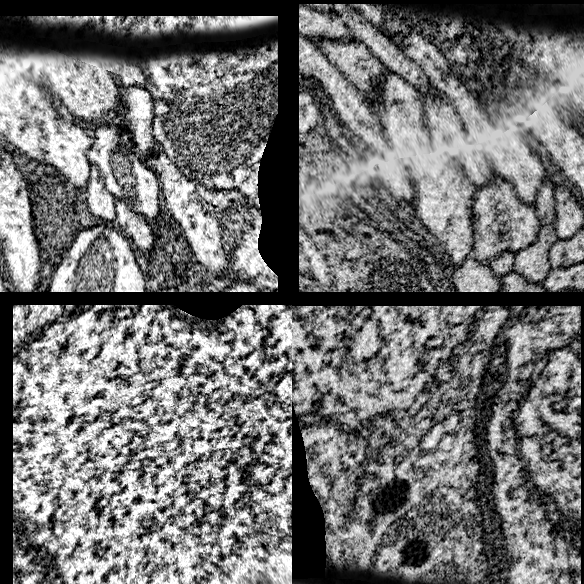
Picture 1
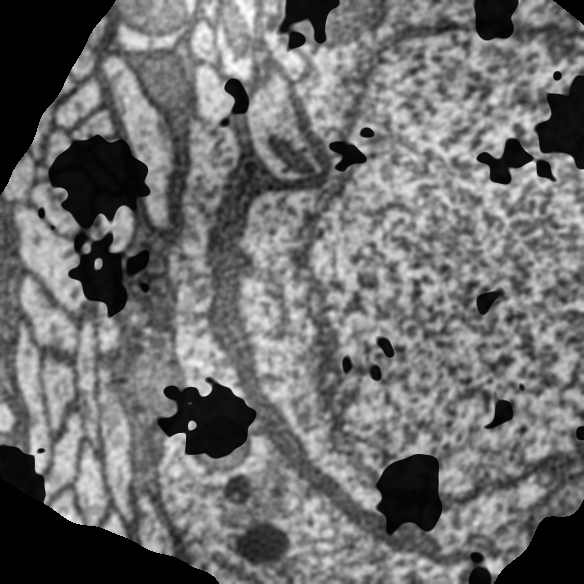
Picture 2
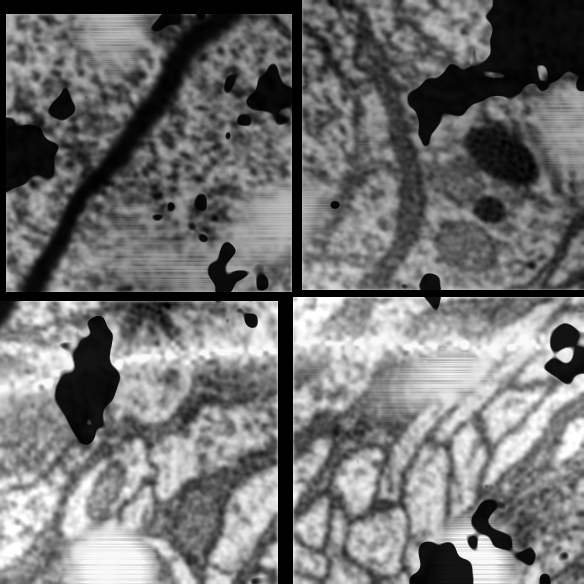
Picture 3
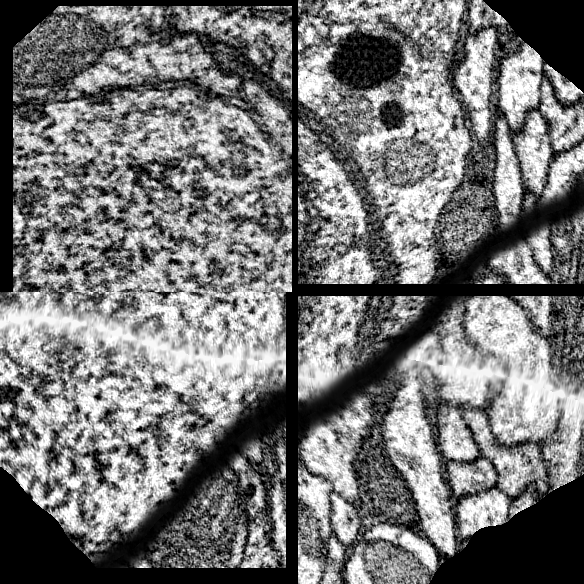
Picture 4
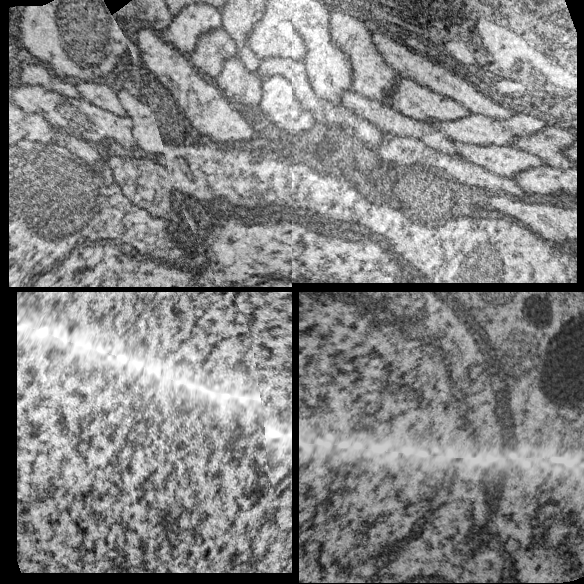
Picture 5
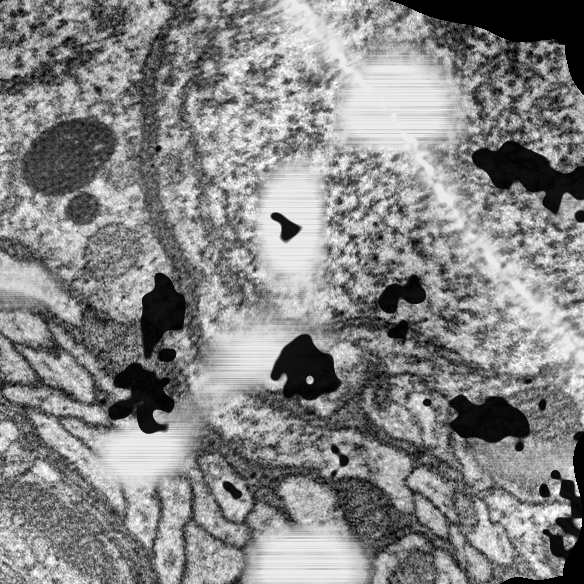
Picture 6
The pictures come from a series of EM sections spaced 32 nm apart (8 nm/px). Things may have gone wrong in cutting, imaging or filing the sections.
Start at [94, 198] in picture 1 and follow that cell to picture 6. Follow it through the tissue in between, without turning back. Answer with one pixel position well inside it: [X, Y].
[427, 514]

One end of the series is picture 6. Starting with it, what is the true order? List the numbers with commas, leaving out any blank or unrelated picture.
6, 5, 4, 3, 2, 1

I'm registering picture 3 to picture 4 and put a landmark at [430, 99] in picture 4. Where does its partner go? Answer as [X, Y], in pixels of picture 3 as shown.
[536, 232]

